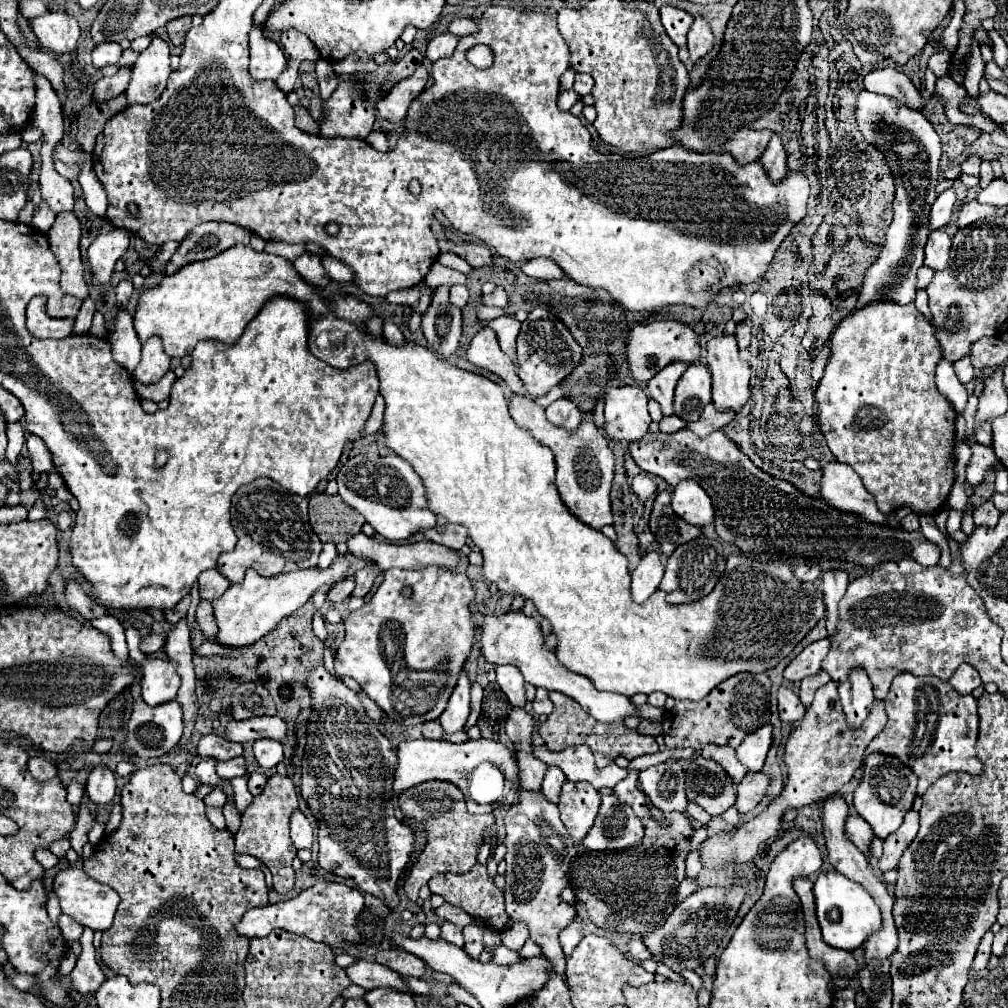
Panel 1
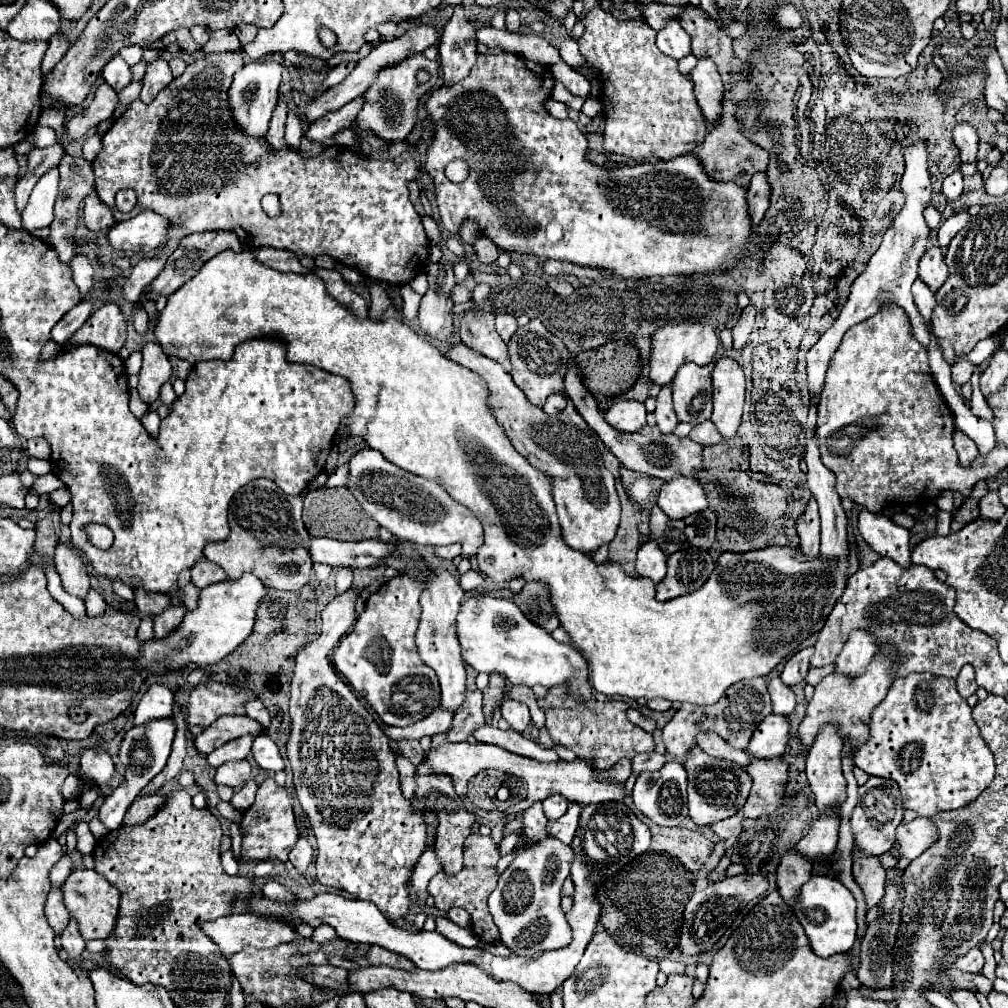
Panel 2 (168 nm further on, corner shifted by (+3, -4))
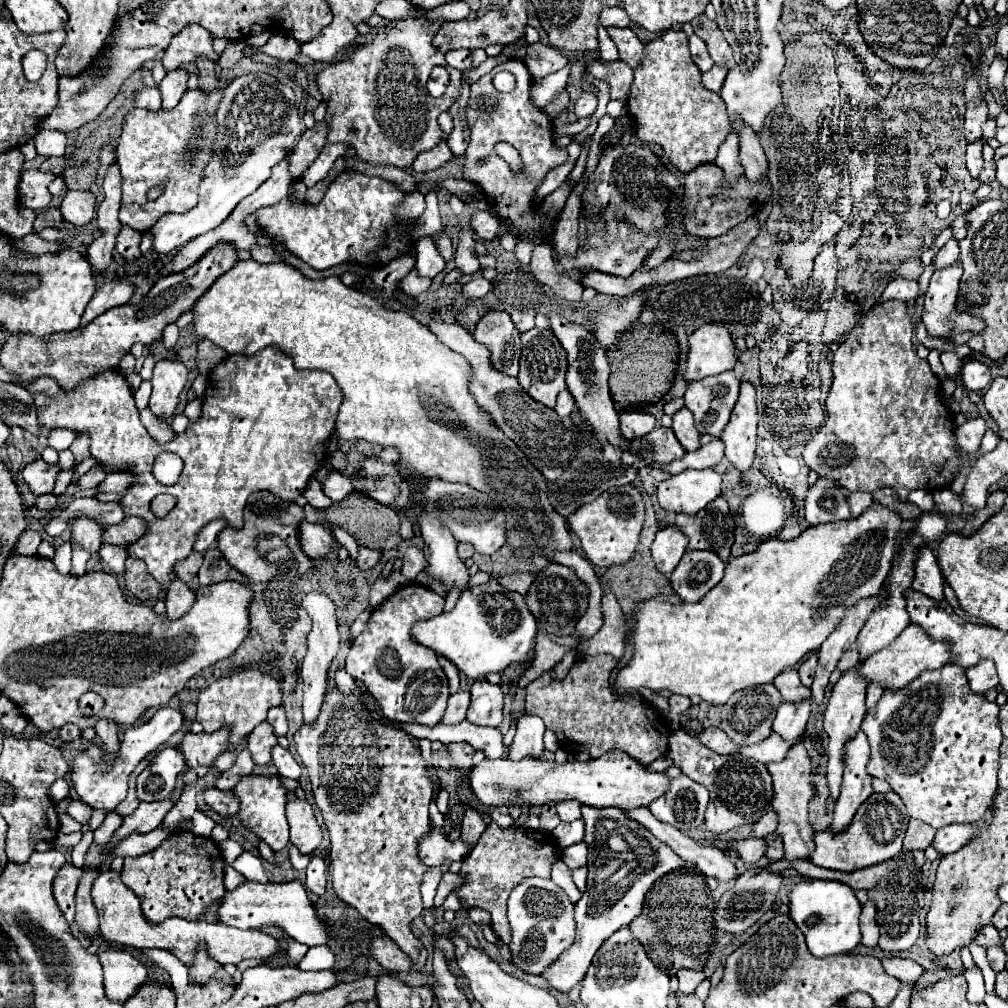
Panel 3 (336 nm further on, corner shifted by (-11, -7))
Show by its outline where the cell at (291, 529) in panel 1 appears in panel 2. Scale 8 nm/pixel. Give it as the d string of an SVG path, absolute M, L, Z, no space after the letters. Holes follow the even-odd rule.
M253 479L253 481L249 481L231 499L231 505L229 505L231 533L229 533L229 537L225 541L217 541L217 543L209 541L209 545L205 545L205 549L203 549L203 555L209 561L221 565L231 579L239 579L243 573L253 573L255 577L259 577L263 581L265 587L299 593L299 589L311 577L313 561L309 559L309 553L307 553L309 533L303 527L303 521L299 517L299 507L297 507L297 511L293 507L297 507L295 497L285 495L273 481L269 481L269 479Z

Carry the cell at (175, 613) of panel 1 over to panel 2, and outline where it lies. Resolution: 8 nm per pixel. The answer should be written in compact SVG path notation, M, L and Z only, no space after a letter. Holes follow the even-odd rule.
M133 589L133 593L135 593L135 605L143 615L157 615L171 605L169 597L161 593L145 593L145 589Z

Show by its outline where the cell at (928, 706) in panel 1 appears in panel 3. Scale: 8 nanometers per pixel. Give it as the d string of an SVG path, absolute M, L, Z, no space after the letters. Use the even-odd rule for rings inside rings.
M943 666L925 670L907 688L885 692L863 720L861 730L871 744L871 760L867 764L869 774L887 780L907 804L909 816L923 820L933 828L977 822L987 812L997 790L999 746L1003 740L997 712L999 706L995 702L987 702L983 694L971 692L963 668Z

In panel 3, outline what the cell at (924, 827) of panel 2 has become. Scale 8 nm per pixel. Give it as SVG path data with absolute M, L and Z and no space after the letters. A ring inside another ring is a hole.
M987 810L987 816L983 820L977 820L975 824L951 824L951 826L945 826L945 828L939 828L935 838L933 838L933 848L943 856L943 854L951 854L959 848L963 848L963 844L967 844L967 840L975 834L975 832L981 832L983 828L987 828L989 824L989 810Z

